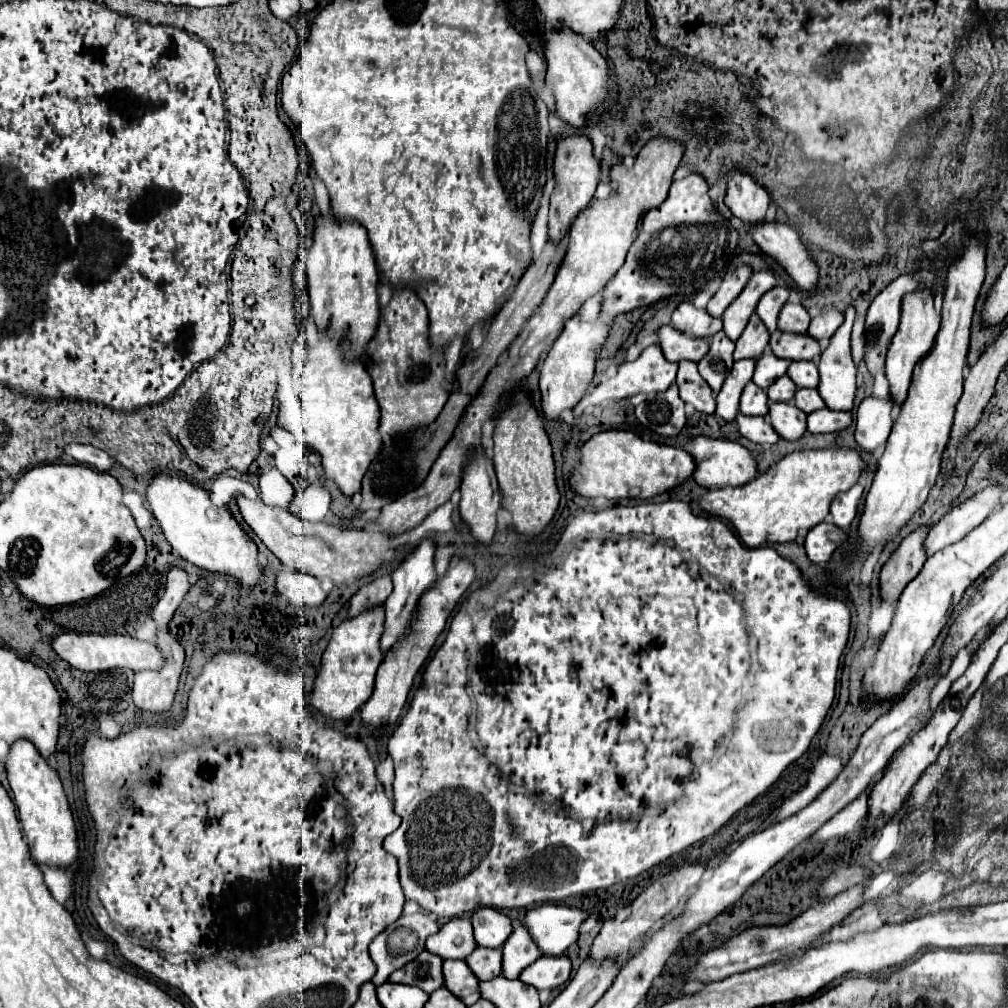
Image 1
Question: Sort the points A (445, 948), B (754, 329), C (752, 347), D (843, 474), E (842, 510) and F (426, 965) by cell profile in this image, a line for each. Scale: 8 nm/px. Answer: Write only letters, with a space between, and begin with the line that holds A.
A
B C
D
E
F

